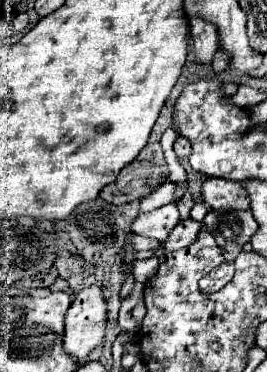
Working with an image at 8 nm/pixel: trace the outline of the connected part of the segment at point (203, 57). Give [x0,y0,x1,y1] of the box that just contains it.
[190,18,218,64]

